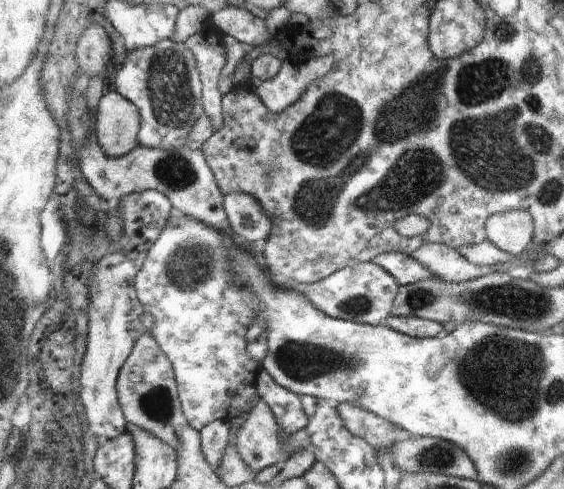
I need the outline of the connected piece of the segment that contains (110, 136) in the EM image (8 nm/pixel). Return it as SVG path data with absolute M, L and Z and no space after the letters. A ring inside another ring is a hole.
M107 87L96 109L95 133L100 148L111 157L129 153L139 144L139 128L136 105Z

